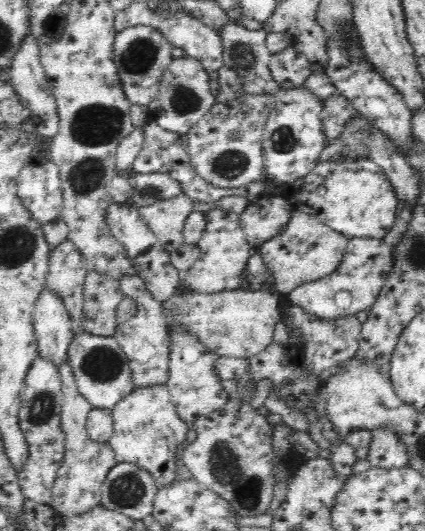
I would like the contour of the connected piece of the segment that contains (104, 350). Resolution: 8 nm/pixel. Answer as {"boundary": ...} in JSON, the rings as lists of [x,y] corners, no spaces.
{"boundary":[[[76,330],[74,340],[68,348],[68,360],[79,394],[91,403],[93,409],[112,409],[136,387],[129,360],[122,346],[113,337],[95,336]]]}

